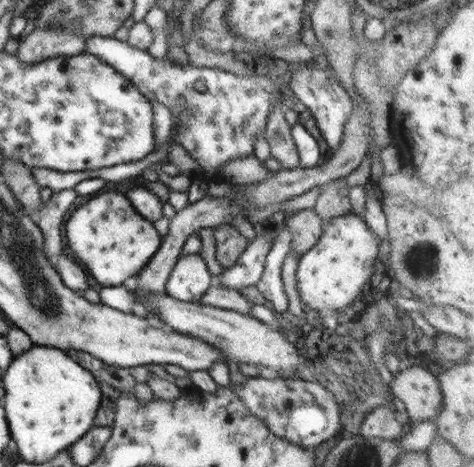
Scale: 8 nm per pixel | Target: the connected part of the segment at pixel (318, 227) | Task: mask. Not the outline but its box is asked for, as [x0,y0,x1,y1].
[284,208,324,258]

